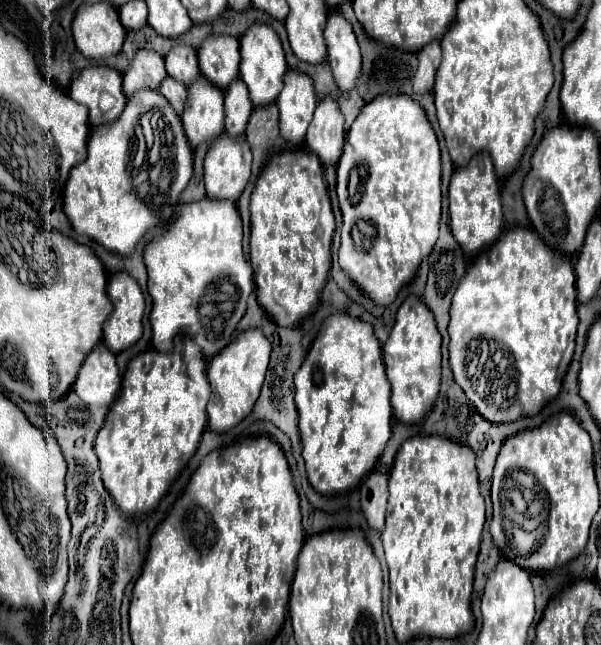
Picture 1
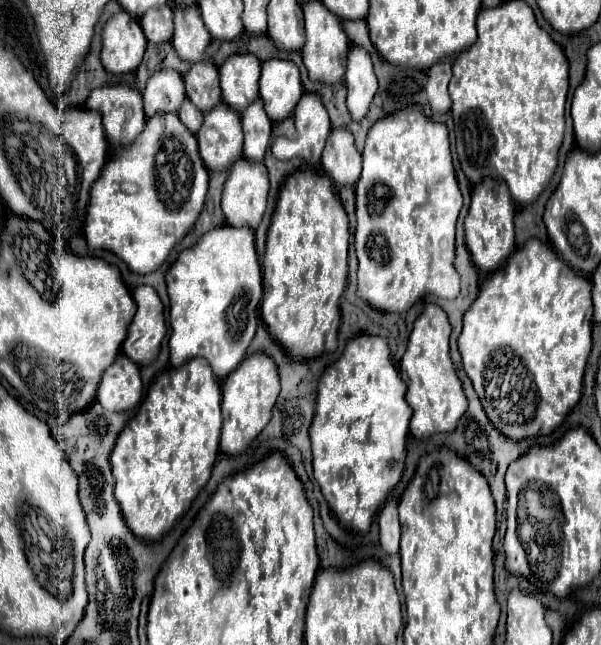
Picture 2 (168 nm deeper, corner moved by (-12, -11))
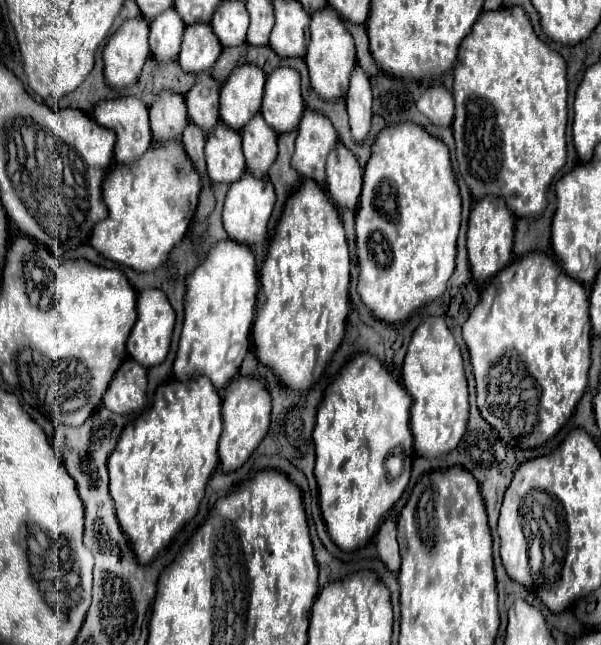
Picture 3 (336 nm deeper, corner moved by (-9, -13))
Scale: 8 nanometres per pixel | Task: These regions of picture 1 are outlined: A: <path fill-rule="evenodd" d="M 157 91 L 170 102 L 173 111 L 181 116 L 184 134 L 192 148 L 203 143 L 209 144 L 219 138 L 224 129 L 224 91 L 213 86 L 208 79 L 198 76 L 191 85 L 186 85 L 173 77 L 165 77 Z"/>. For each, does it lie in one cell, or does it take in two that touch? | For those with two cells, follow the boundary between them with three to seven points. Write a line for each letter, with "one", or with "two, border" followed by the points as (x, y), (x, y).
A: two, border (187, 85), (185, 101), (181, 116)

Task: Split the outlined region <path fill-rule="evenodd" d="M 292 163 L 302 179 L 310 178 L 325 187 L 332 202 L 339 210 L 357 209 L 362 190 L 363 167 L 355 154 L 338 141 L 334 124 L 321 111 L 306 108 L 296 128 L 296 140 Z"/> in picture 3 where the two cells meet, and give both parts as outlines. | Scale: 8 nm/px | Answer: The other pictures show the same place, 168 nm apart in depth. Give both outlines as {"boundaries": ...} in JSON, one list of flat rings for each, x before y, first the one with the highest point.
{"boundaries":[[[306,108,301,115,301,120,296,128,295,150,292,157,294,168,299,172,302,179,310,178,315,183,325,187,326,185,326,159,329,152,337,144,338,137,334,124,329,118,323,116,321,111]],[[337,141,326,159,326,185,330,199,339,210,357,209,362,190,363,167,355,154]]]}

